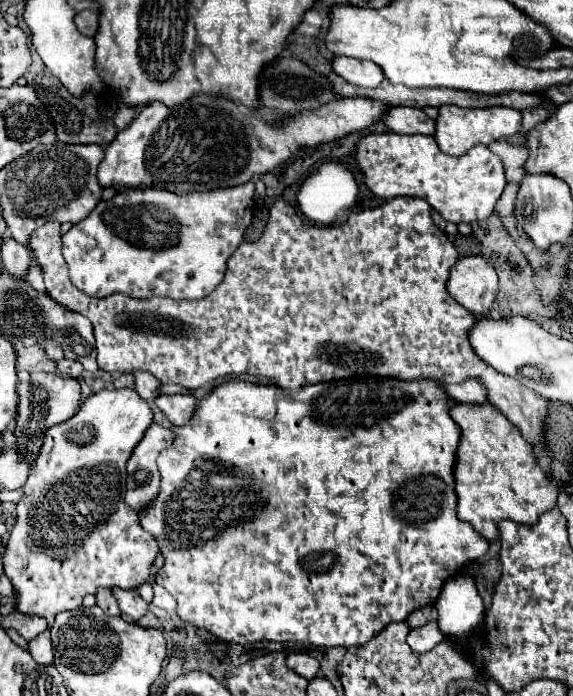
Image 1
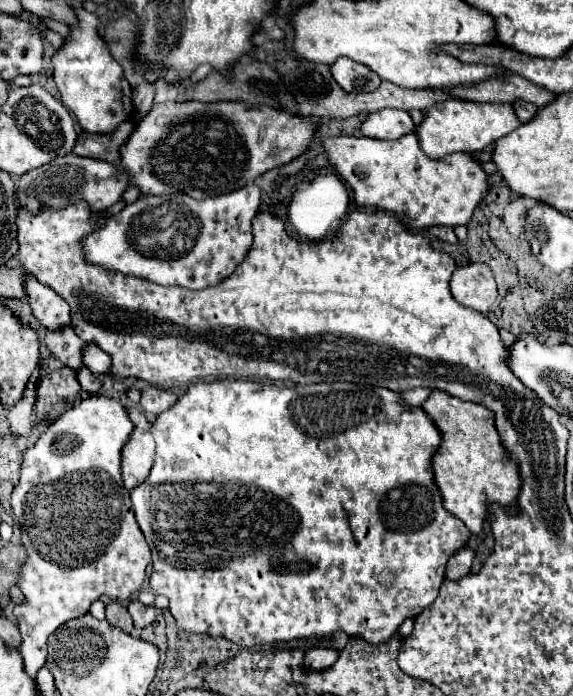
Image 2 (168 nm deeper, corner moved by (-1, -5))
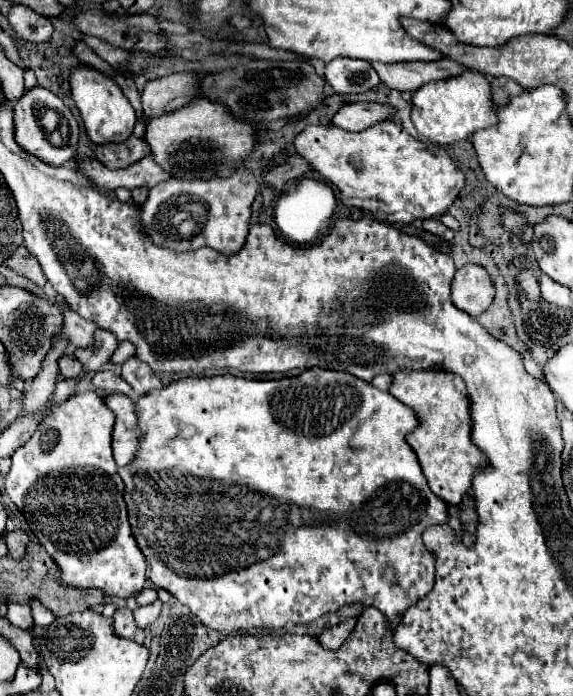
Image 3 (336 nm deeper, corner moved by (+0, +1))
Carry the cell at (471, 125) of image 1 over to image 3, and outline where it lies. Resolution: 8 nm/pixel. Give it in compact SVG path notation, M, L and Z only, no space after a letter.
M467 71L461 77L449 77L449 81L431 81L429 85L423 85L413 93L411 105L411 121L419 135L439 145L453 145L469 139L473 131L493 127L497 123L489 81L477 71Z

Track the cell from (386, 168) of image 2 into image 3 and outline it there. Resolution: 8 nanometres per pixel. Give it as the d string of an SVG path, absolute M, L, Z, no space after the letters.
M345 103L331 125L307 125L293 141L295 151L339 189L339 199L347 207L369 209L383 223L439 217L459 197L465 175L441 147L413 139L401 125L385 121L391 115L393 109L387 105Z

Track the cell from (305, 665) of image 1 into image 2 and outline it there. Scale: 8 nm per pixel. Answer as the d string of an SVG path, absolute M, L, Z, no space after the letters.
M310 649L304 655L304 667L308 671L324 671L338 659L338 651L334 649Z

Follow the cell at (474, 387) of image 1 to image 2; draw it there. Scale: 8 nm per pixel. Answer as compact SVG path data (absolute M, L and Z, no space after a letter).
M412 389L412 391L402 393L402 397L404 397L404 401L410 403L410 405L422 405L422 403L430 397L432 391L434 391L434 389Z

